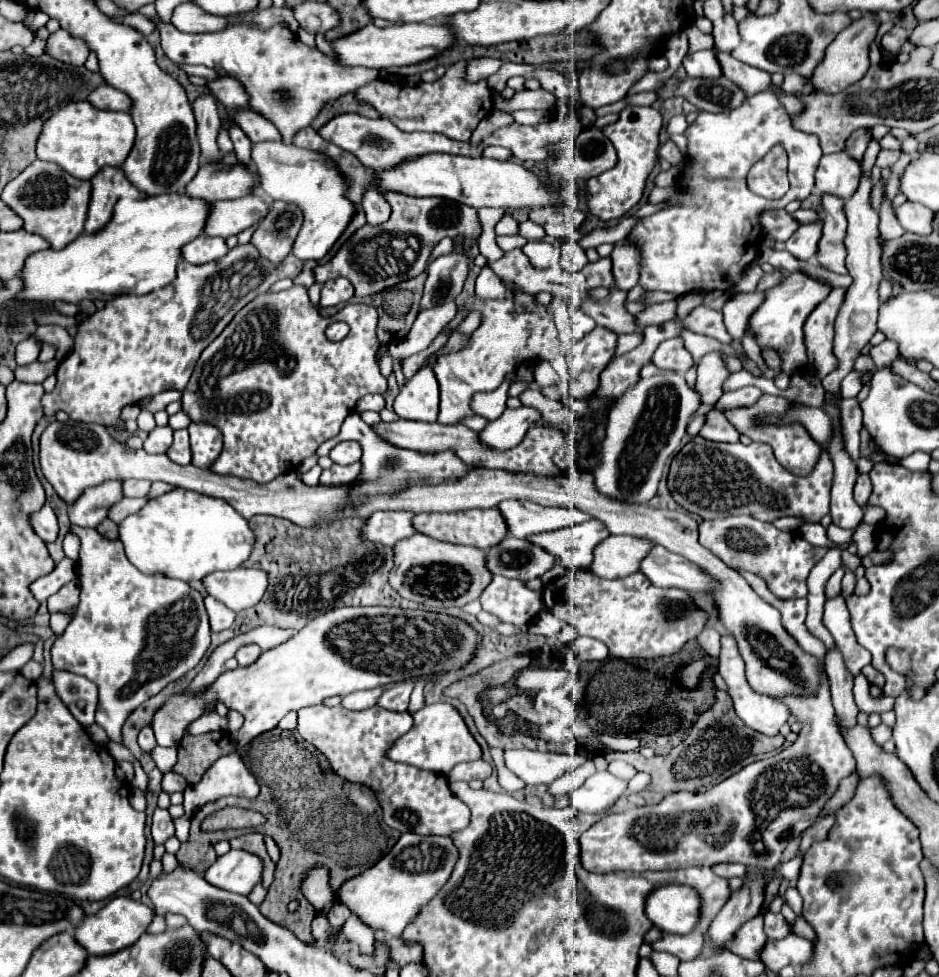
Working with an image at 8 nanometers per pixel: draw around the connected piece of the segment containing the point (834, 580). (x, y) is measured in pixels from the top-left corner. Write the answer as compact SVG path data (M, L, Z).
M839 568L839 570L827 580L827 586L825 586L825 596L827 596L827 598L841 594L841 578L843 578L843 568Z

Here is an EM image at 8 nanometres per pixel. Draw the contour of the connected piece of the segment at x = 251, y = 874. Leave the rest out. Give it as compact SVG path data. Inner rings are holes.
M229 850L203 872L203 878L217 888L247 896L261 880L261 868L263 864L255 854L245 850Z

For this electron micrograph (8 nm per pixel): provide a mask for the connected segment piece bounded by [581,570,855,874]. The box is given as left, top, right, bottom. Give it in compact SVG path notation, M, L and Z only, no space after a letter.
M743 570L737 572L763 600L781 612L783 628L789 636L793 636L793 640L819 662L817 692L775 698L789 708L797 722L801 722L801 732L797 740L777 756L753 762L705 792L669 794L659 804L611 814L593 824L581 836L581 862L589 872L679 870L689 866L715 866L721 862L741 862L745 866L773 870L787 842L817 822L821 808L837 790L839 780L855 770L853 754L835 724L823 664L827 648L821 640L809 634L805 626L807 598L781 600L767 590L759 576Z

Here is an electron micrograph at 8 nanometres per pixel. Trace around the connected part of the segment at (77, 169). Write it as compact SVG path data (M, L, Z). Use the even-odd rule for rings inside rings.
M73 102L45 120L37 138L37 158L59 164L71 176L81 180L93 178L103 166L121 166L133 146L135 126L127 112L107 112L93 108L89 102Z

